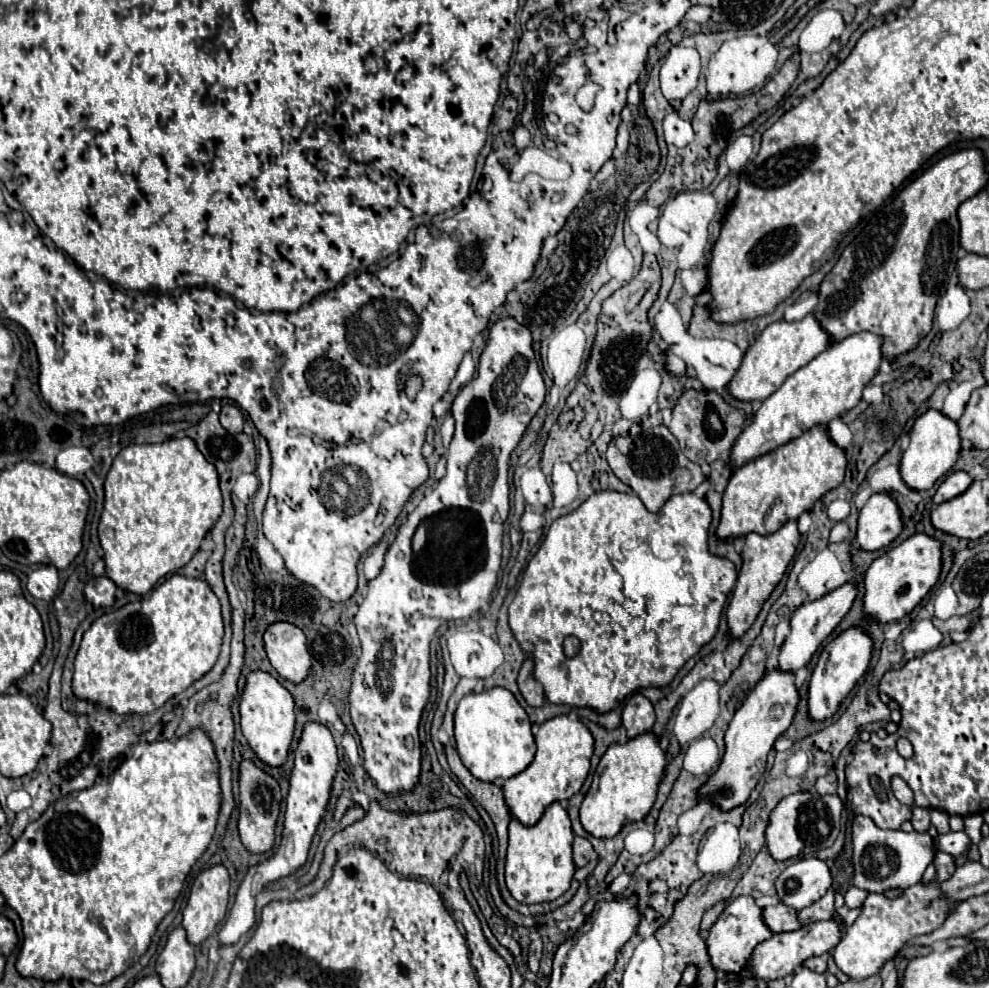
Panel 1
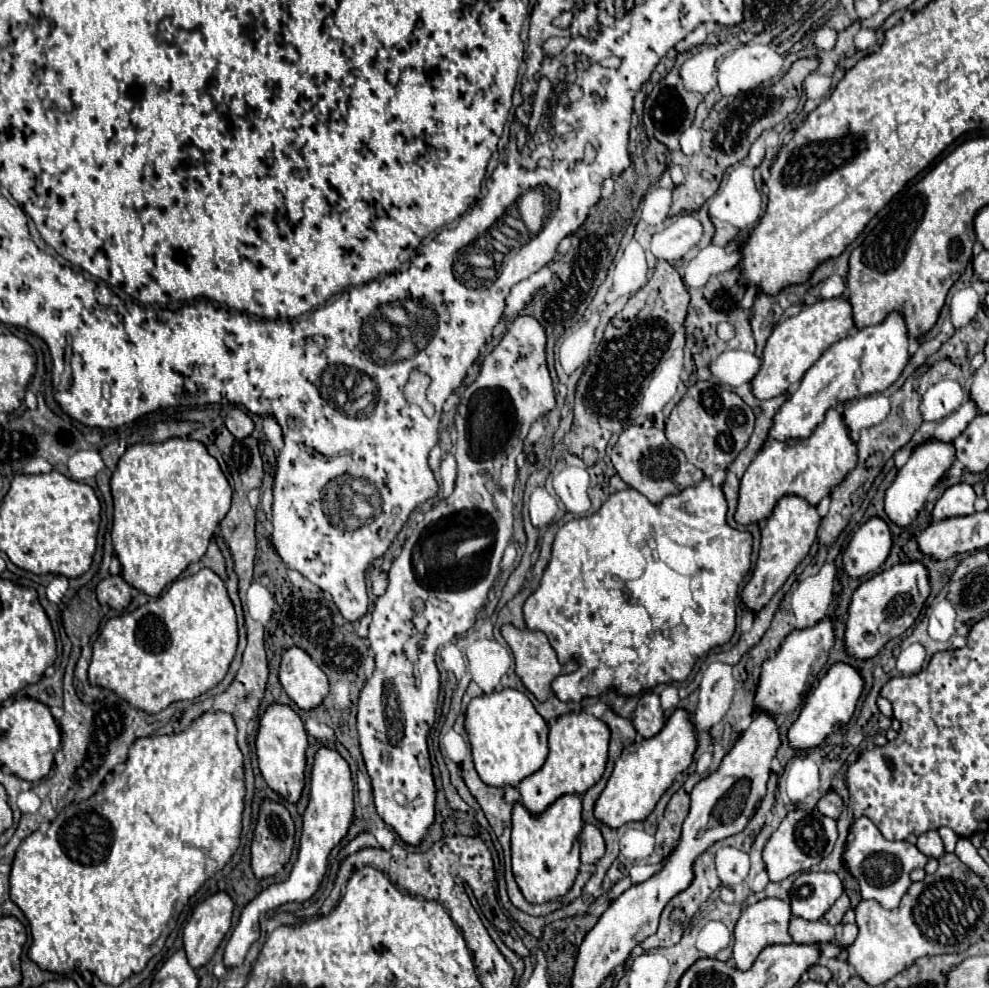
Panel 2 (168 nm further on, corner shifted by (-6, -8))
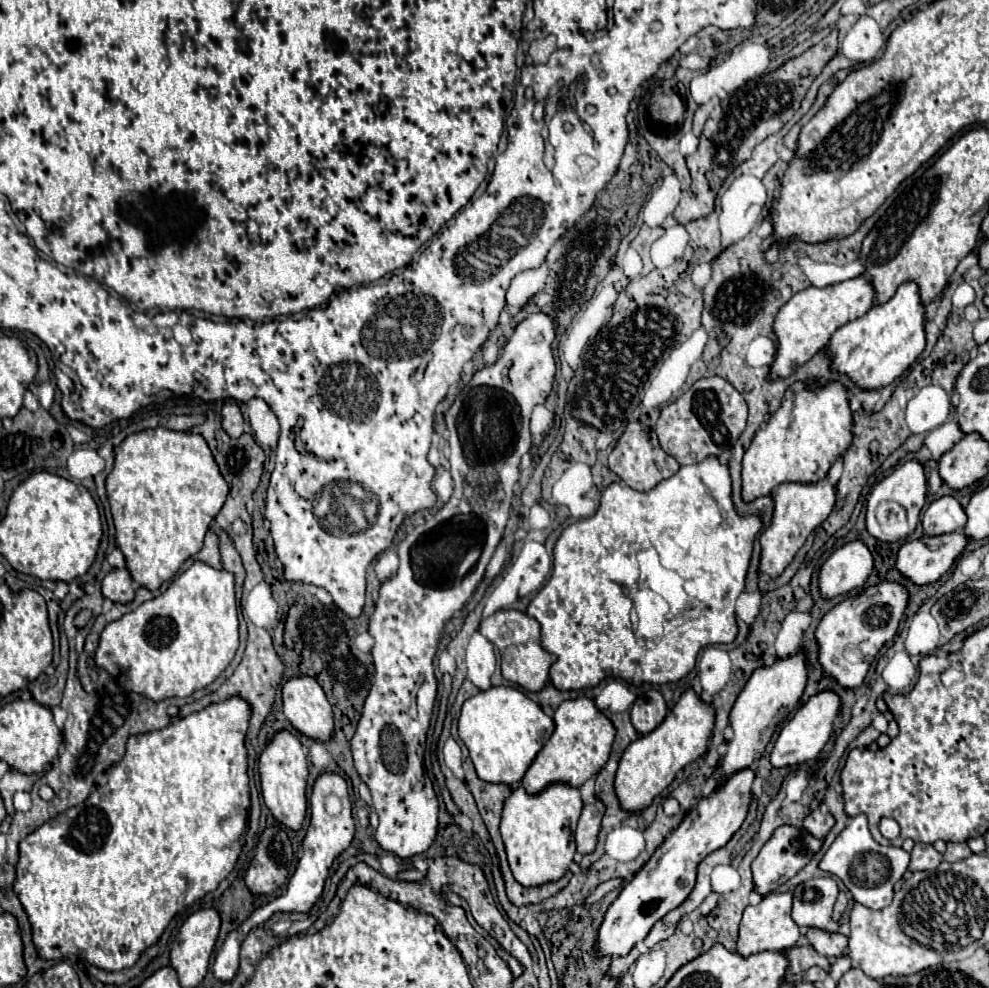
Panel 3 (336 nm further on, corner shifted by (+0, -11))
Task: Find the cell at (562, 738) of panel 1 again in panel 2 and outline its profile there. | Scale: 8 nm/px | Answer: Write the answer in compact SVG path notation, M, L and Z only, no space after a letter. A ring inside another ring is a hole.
M567 713L561 715L549 729L549 755L545 765L519 783L521 803L531 815L541 815L563 795L587 793L603 775L607 763L609 729L603 721L589 713Z

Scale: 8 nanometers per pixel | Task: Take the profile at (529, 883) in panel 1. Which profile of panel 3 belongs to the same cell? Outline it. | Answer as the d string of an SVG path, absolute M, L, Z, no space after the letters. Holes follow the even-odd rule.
M563 782L549 784L537 794L527 794L523 786L517 786L511 792L503 806L501 836L505 842L509 866L519 884L539 886L551 880L559 880L567 872L575 856L575 846L571 842L571 818L579 818L581 808L583 800L579 788Z

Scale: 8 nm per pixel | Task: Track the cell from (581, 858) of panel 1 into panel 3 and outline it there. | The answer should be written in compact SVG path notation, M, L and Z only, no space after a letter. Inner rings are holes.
M595 798L591 804L583 806L579 826L575 830L575 840L577 840L577 852L579 854L589 854L589 852L595 850L603 814L605 814L605 804L599 798Z

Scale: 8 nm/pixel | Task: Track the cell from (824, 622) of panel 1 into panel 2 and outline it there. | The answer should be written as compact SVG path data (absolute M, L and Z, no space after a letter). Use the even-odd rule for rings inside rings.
M827 617L819 623L815 623L813 627L795 629L787 635L779 653L771 661L763 663L761 681L759 681L759 687L757 687L757 693L755 693L755 705L757 707L779 717L783 711L793 711L805 699L805 695L813 687L819 671L827 663L829 649L835 643L833 623L835 623L835 619Z

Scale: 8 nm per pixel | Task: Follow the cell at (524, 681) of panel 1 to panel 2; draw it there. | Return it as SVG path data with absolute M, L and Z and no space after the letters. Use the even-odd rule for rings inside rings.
M505 625L505 627L501 629L501 633L503 633L505 641L507 641L507 643L511 645L511 649L513 649L515 665L517 665L517 667L515 667L517 677L523 681L523 685L525 685L539 701L547 701L547 697L551 695L551 681L553 681L557 675L572 673L579 666L574 660L569 661L565 665L559 665L553 647L549 645L547 637L545 637L543 633L539 633L539 631L527 631L527 629L519 631L519 629L511 627L511 625Z

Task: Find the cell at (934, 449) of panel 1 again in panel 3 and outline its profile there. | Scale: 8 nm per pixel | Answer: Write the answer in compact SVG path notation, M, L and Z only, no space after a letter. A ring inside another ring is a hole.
M905 462L903 466L897 466L887 478L883 478L867 500L867 532L881 540L881 542L897 542L907 540L909 534L913 534L921 508L925 504L927 496L927 484L925 484L925 472L919 462Z

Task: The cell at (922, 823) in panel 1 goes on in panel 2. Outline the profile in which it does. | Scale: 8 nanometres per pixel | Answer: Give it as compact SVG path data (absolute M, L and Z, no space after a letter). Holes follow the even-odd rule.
M927 831L923 835L919 835L919 841L917 841L917 847L921 849L921 853L925 853L927 857L941 857L945 853L943 849L943 841L939 837L937 831Z

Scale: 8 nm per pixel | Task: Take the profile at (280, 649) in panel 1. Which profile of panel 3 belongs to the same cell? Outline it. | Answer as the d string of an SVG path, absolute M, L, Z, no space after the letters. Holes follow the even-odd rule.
M309 676L283 684L283 712L291 726L307 738L329 742L333 738L333 712L323 688Z

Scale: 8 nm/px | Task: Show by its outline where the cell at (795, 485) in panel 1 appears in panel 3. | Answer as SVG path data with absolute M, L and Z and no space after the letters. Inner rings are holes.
M809 380L793 382L785 390L779 408L755 432L743 456L743 498L751 502L771 494L775 486L787 480L815 482L825 478L837 456L849 448L851 426L853 412L849 408L847 388L839 380L813 390L809 388Z

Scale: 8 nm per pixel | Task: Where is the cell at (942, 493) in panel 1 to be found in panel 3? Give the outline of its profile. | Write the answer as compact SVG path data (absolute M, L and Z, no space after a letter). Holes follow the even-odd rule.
M943 496L933 504L929 504L921 524L927 536L941 536L941 534L963 530L965 522L967 522L967 516L961 504L953 496Z

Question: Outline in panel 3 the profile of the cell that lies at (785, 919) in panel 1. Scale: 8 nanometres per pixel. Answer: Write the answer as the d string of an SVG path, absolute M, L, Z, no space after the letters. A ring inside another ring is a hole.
M809 928L807 930L807 940L809 944L813 944L813 948L823 954L823 956L833 956L833 958L839 958L839 956L845 956L847 954L847 936L843 934L831 934L831 932L825 932L825 930L813 930Z

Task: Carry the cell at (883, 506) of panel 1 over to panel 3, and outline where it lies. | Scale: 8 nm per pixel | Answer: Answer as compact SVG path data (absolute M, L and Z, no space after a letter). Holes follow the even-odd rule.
M861 540L837 548L819 570L821 598L831 600L861 588L873 570L873 556Z

